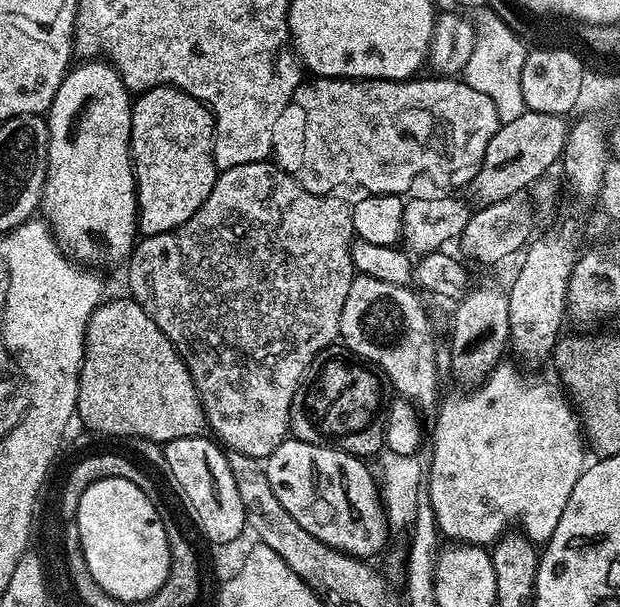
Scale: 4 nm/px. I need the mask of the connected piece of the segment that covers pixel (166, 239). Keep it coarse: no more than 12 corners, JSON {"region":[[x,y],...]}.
{"region":[[268,160],[143,237],[128,288],[263,461],[340,340],[352,204]]}

